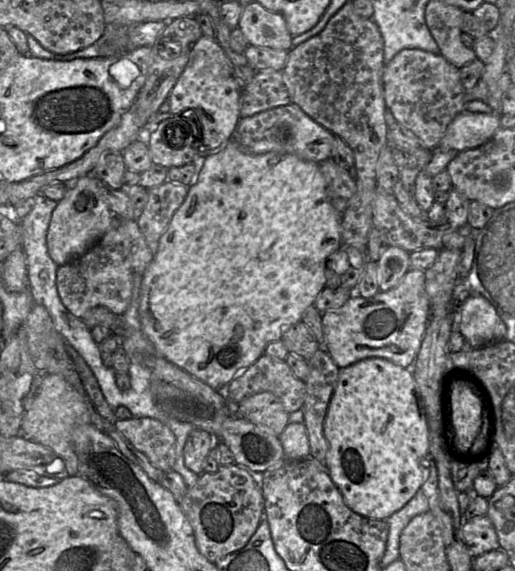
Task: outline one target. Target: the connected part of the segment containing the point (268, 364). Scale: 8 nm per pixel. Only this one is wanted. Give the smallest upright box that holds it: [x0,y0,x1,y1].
[225,354,306,413]

